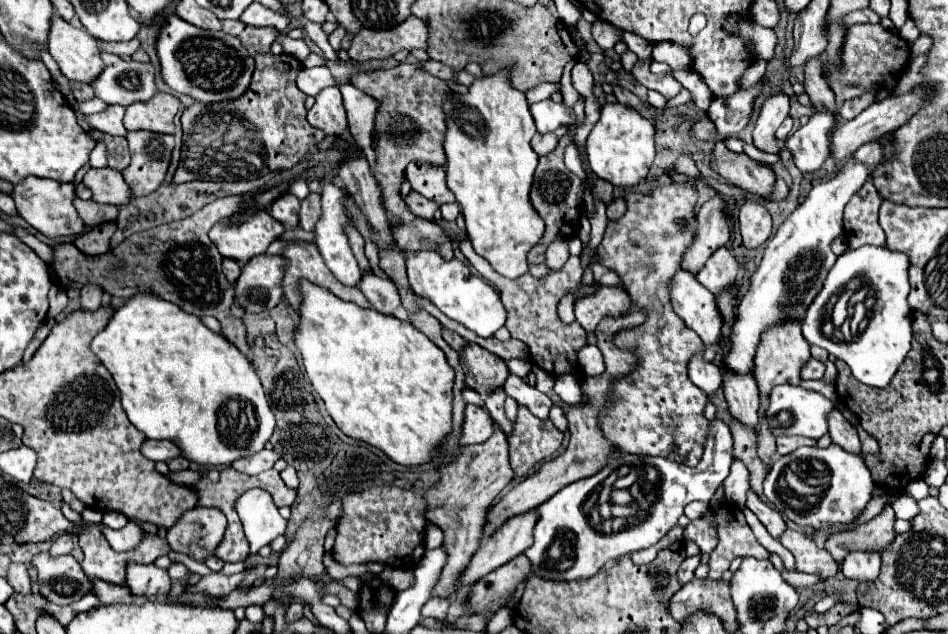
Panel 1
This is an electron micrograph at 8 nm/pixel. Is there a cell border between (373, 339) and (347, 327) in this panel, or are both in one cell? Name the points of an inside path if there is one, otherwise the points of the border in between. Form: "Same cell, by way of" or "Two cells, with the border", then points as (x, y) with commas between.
Same cell, by way of (357, 338)

